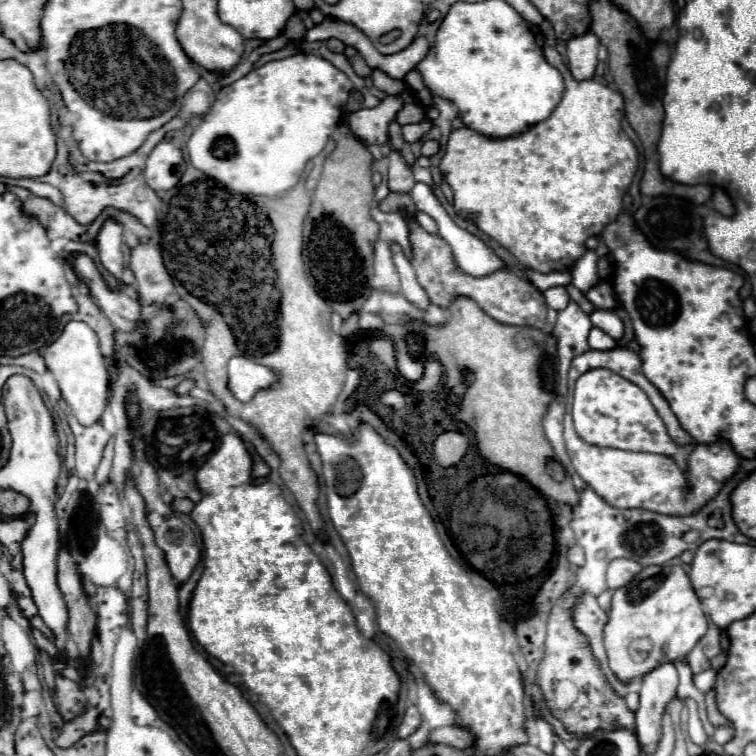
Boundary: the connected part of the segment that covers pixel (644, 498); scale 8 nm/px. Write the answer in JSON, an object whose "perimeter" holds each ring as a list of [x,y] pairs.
{"perimeter":[[[571,404],[565,414],[565,444],[575,472],[611,506],[615,508],[645,508],[669,516],[687,516],[697,512],[711,500],[721,484],[739,468],[739,456],[727,440],[711,444],[697,444],[687,458],[687,472],[683,472],[671,458],[645,452],[627,452],[617,448],[599,448],[587,444],[573,428]]]}

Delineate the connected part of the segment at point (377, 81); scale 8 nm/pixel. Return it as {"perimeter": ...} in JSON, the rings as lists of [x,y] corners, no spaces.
{"perimeter":[[[377,68],[371,72],[371,80],[373,80],[375,88],[379,88],[379,90],[383,90],[387,94],[401,94],[407,88],[405,82],[395,80],[395,78],[387,76],[383,70],[377,70]]]}

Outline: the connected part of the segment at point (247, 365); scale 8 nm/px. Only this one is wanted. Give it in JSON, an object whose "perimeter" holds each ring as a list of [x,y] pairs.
{"perimeter":[[[243,356],[231,358],[229,362],[229,388],[241,402],[249,402],[257,390],[269,388],[277,378],[277,372],[271,368],[255,364]]]}

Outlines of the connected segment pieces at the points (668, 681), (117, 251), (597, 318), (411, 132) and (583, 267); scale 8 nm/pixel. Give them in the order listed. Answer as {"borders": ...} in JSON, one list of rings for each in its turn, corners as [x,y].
{"borders":[[[[673,662],[659,664],[651,672],[643,676],[641,686],[641,704],[637,710],[637,730],[639,730],[639,744],[645,752],[653,752],[659,738],[661,738],[661,718],[665,706],[673,700],[675,690],[679,684],[679,676]]],[[[107,220],[99,232],[97,238],[97,250],[99,250],[99,260],[101,264],[121,282],[121,244],[123,244],[123,226]]],[[[595,310],[591,314],[591,322],[595,328],[601,328],[603,332],[607,332],[613,340],[621,340],[623,338],[623,322],[619,320],[619,316],[611,310]]],[[[423,120],[421,124],[409,124],[403,128],[403,136],[407,142],[415,142],[419,138],[423,138],[423,134],[431,128],[431,122],[429,120]]],[[[587,250],[571,268],[571,276],[573,276],[573,284],[581,290],[587,292],[591,286],[595,286],[599,282],[599,274],[597,274],[597,254],[593,250]]]]}

